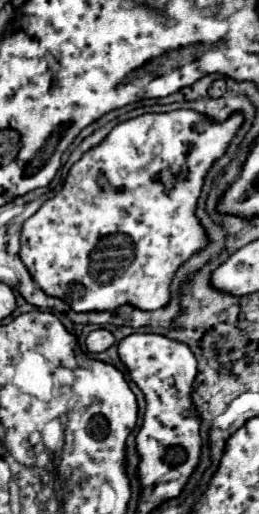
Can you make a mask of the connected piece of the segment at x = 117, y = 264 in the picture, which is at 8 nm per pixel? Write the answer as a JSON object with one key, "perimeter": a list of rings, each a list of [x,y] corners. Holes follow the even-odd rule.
{"perimeter":[[[177,109],[177,111],[171,111],[171,113],[145,113],[145,115],[139,115],[135,119],[129,119],[125,123],[115,125],[111,129],[111,133],[99,145],[91,147],[69,169],[69,175],[67,175],[67,179],[63,183],[63,189],[53,199],[45,201],[43,207],[33,217],[29,217],[23,223],[19,257],[25,263],[25,267],[29,269],[31,277],[39,283],[39,287],[47,295],[63,299],[67,305],[73,307],[73,311],[81,311],[81,313],[87,313],[87,311],[115,311],[117,307],[123,307],[123,305],[131,305],[131,307],[141,309],[141,311],[155,311],[155,309],[165,307],[171,301],[171,279],[173,279],[175,271],[185,261],[189,261],[191,255],[199,253],[201,249],[205,249],[209,245],[209,235],[207,235],[205,227],[201,225],[201,221],[195,215],[197,213],[197,201],[201,197],[201,189],[203,189],[207,171],[211,169],[213,161],[217,161],[219,157],[225,155],[225,151],[229,149],[229,143],[233,141],[233,137],[241,129],[241,125],[243,125],[243,115],[241,113],[233,113],[231,117],[227,117],[225,121],[219,123],[219,121],[213,121],[211,117],[207,117],[203,113],[197,113],[197,111],[191,111],[191,109]],[[163,171],[173,173],[173,187],[169,191],[161,191],[161,179],[159,179],[159,175]],[[99,179],[105,179],[113,187],[113,191],[103,191],[101,185],[99,185]]]}

